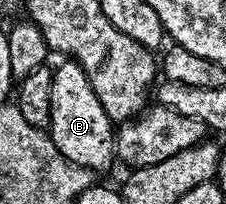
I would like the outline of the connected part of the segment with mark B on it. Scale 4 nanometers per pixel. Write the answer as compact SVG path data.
M62 61L52 71L52 113L48 134L50 140L72 161L90 172L102 171L110 162L115 162L114 137L115 124L104 113L104 105L100 105L100 97L92 89L84 69L76 61Z

